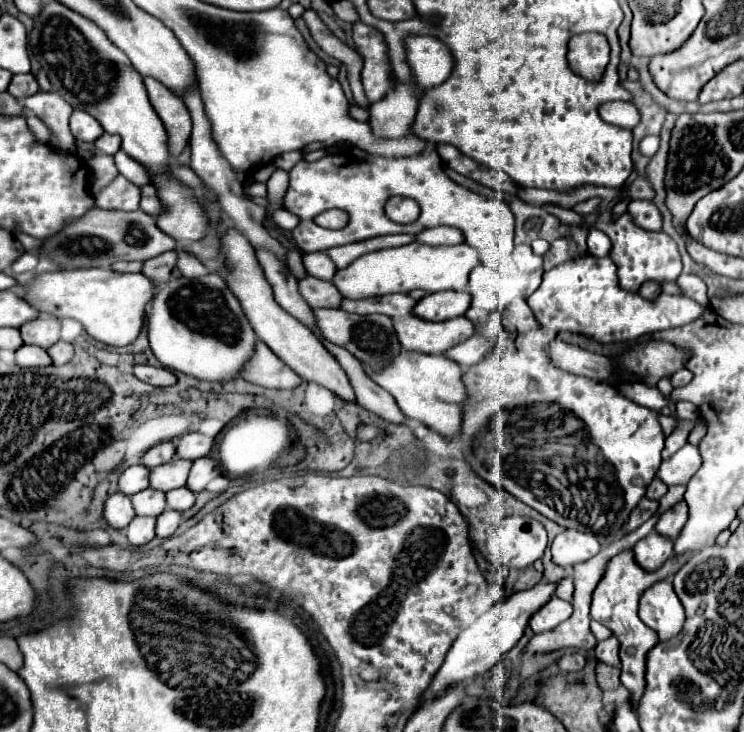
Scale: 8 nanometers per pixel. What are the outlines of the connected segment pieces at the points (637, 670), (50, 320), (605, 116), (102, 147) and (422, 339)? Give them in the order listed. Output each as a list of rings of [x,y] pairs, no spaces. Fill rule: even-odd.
[[[621,551],[621,555],[615,555],[613,559],[609,559],[609,563],[605,565],[605,575],[601,577],[601,583],[597,583],[597,587],[593,591],[591,617],[595,621],[599,621],[601,625],[605,625],[607,629],[611,629],[613,635],[621,643],[621,651],[619,651],[619,657],[621,657],[621,683],[629,689],[631,699],[633,699],[635,705],[637,705],[637,701],[639,701],[639,697],[643,695],[643,689],[645,689],[645,655],[659,641],[657,633],[653,633],[653,629],[645,627],[645,623],[637,615],[639,597],[651,583],[655,583],[659,579],[673,577],[691,555],[692,552],[673,555],[667,563],[661,565],[661,569],[647,571],[641,565],[637,565],[637,561],[633,557],[633,551]]]
[[[39,317],[25,323],[19,331],[27,345],[39,345],[43,349],[49,349],[61,339],[61,321],[57,317]]]
[[[606,102],[600,105],[598,109],[601,119],[609,125],[631,129],[640,121],[640,115],[633,103],[630,102]]]
[[[105,133],[105,135],[101,135],[93,145],[95,145],[95,149],[97,149],[99,153],[115,155],[115,153],[121,149],[121,139],[119,139],[119,135],[109,135],[109,133]]]
[[[415,315],[395,323],[399,343],[407,351],[421,351],[427,355],[443,355],[457,343],[475,335],[475,325],[467,317],[455,317],[441,323],[423,321]]]

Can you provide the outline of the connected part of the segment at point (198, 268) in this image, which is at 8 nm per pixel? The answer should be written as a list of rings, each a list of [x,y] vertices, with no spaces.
[[[177,249],[177,269],[181,271],[181,275],[185,277],[201,277],[201,275],[207,275],[207,267],[191,253],[183,251],[183,249]]]

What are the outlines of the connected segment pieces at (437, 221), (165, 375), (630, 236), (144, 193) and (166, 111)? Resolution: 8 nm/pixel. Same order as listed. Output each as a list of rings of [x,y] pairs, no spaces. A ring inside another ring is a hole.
[[[431,141],[429,147],[411,157],[379,157],[367,151],[351,149],[347,155],[337,151],[327,155],[317,163],[299,161],[291,171],[289,191],[285,195],[285,209],[299,217],[299,225],[291,231],[293,241],[305,253],[325,251],[331,247],[365,241],[379,235],[391,233],[409,233],[417,235],[423,229],[449,225],[463,231],[467,243],[481,255],[481,263],[487,267],[497,267],[501,259],[509,257],[513,251],[513,213],[503,199],[485,199],[443,173],[441,157]],[[349,173],[347,177],[341,177]],[[391,197],[409,197],[415,199],[421,207],[421,215],[415,223],[399,225],[389,221],[385,215],[385,203]],[[327,209],[345,209],[349,213],[347,227],[339,231],[323,229],[313,219]]]
[[[135,365],[133,367],[133,373],[149,383],[149,385],[157,385],[157,387],[167,387],[167,385],[175,385],[177,383],[177,377],[175,373],[171,373],[169,369],[165,367],[151,367],[151,365]]]
[[[607,213],[599,217],[597,227],[611,239],[611,251],[609,257],[617,265],[617,277],[619,285],[629,291],[637,291],[639,285],[647,279],[655,281],[675,281],[677,275],[681,273],[681,257],[677,251],[677,243],[667,235],[667,233],[653,233],[639,229],[631,217],[625,213],[621,217],[611,219]]]
[[[141,187],[141,209],[153,217],[163,215],[165,207],[157,197],[157,187]]]
[[[143,77],[143,83],[147,87],[153,109],[157,111],[159,119],[165,125],[169,155],[171,155],[171,161],[175,161],[175,157],[179,157],[179,153],[183,151],[183,147],[191,135],[189,111],[187,111],[185,103],[181,103],[181,97],[177,97],[173,91],[169,91],[165,85],[161,85],[157,79]]]

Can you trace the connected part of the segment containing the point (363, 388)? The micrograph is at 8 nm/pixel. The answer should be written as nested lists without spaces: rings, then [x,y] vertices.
[[[321,339],[321,343],[325,347],[329,347],[329,351],[335,355],[337,363],[343,367],[343,371],[347,371],[351,387],[355,391],[355,399],[359,405],[363,405],[365,409],[377,413],[379,417],[383,417],[391,423],[405,421],[393,395],[389,395],[383,387],[377,387],[377,383],[373,383],[373,379],[369,379],[369,375],[365,375],[365,371],[361,371],[361,361],[357,361],[353,355],[349,355],[349,351],[345,351],[343,347],[329,343],[327,339]]]

